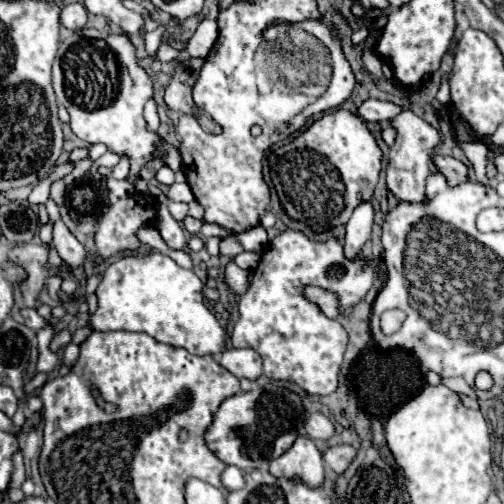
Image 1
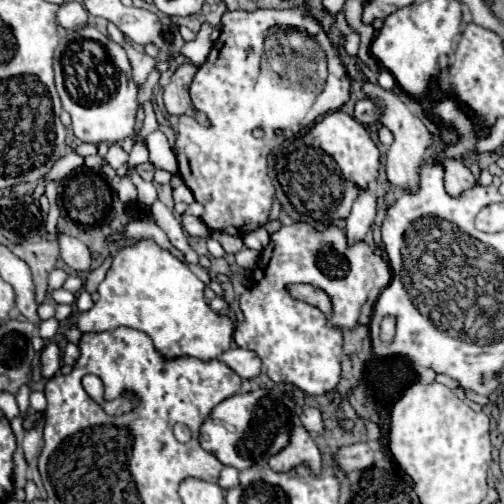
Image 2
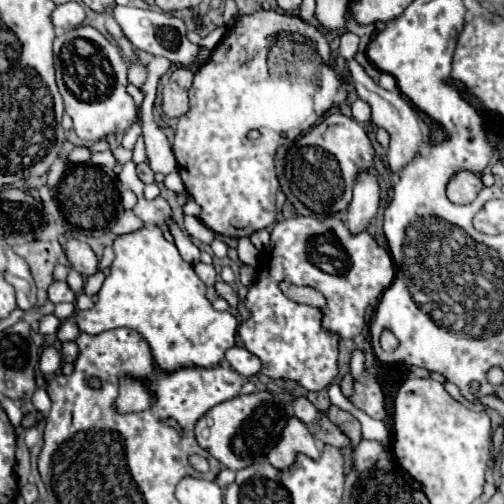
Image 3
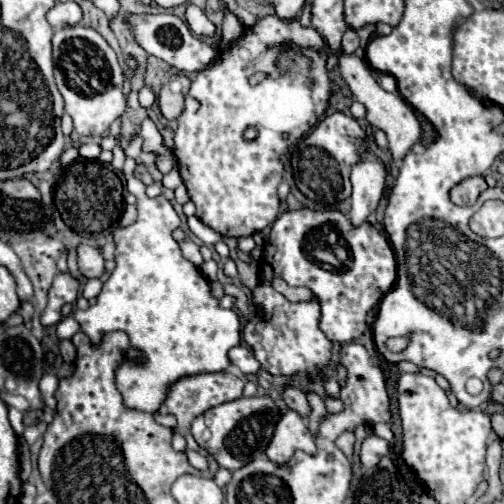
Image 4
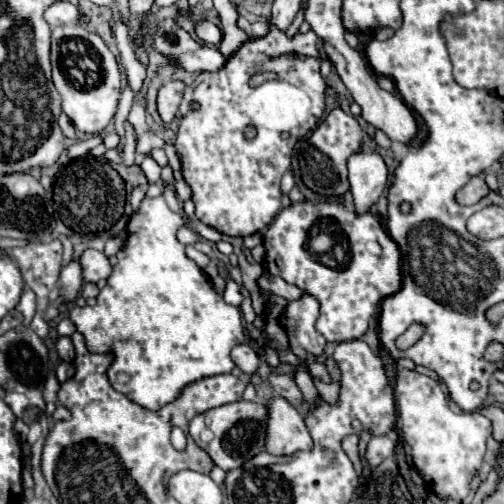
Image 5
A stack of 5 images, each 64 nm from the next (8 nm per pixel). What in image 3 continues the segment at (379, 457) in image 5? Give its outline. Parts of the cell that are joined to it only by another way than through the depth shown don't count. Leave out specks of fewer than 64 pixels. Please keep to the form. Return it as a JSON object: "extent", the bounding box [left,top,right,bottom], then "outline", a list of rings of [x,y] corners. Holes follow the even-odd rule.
{"extent":[352,440,386,472],"outline":[[[362,440],[354,450],[352,450],[352,468],[362,472],[362,470],[368,470],[376,464],[378,460],[378,454],[384,452],[386,448],[380,444],[380,442],[374,442],[374,440]]]}

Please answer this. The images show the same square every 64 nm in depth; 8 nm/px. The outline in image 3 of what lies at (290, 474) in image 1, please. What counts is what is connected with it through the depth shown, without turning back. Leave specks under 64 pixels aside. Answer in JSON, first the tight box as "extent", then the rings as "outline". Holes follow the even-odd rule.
{"extent":[268,418,320,468],"outline":[[[290,418],[280,442],[276,444],[276,448],[268,454],[268,462],[274,468],[290,468],[296,460],[298,454],[306,454],[312,460],[320,458],[320,450],[316,448],[316,440],[310,434],[310,430],[306,428],[304,422],[300,422],[298,418]]]}

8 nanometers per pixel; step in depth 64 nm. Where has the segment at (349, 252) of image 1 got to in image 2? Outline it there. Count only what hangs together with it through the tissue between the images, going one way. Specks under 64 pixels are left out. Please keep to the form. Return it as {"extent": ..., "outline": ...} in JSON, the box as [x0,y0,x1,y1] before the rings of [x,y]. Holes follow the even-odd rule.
{"extent":[346,190,376,244],"outline":[[[362,190],[346,220],[348,244],[356,244],[356,242],[364,240],[374,218],[376,218],[376,198],[370,194],[370,190]]]}

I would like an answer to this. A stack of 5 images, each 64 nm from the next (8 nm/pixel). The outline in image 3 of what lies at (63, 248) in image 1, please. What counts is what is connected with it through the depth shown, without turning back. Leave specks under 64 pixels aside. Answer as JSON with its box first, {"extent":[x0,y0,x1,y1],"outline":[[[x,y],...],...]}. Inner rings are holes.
{"extent":[64,238,98,276],"outline":[[[68,238],[64,244],[66,258],[74,270],[78,270],[84,276],[90,276],[98,270],[98,260],[92,252],[92,248],[86,242],[80,242],[76,238]]]}

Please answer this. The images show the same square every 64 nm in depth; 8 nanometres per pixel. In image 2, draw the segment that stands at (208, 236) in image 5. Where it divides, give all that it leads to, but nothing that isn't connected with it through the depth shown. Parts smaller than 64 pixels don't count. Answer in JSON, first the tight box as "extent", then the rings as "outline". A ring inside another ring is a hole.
{"extent":[186,216,210,238],"outline":[[[186,216],[186,226],[194,226],[194,236],[196,236],[196,238],[208,238],[208,236],[210,236],[206,224],[204,224],[200,218]]]}

